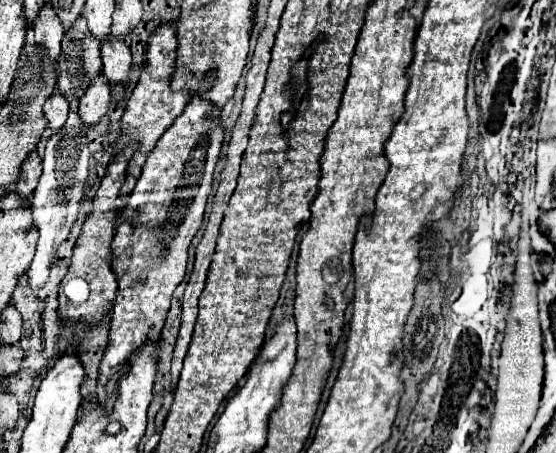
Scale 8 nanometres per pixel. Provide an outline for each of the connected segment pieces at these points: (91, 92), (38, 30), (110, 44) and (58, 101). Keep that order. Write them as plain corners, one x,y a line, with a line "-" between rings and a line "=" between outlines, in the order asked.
98,75
88,87
88,91
80,97
80,117
86,125
96,125
98,119
108,111
110,105
110,83
102,75
=
46,3
40,9
40,15
36,17
36,23
32,23
32,29
36,33
36,39
40,41
40,47
46,47
48,55
52,59
58,59
60,55
60,39
64,35
64,27
56,11
52,9
50,3
=
108,37
102,43
102,61
104,61
102,75
108,77
112,83
120,83
120,81
128,79
130,63
132,63
128,41
=
54,91
46,105
44,105
44,113
46,113
46,119
50,123
50,129
56,133
62,129
62,125
66,123
66,117
68,117
68,101
60,95
60,91

